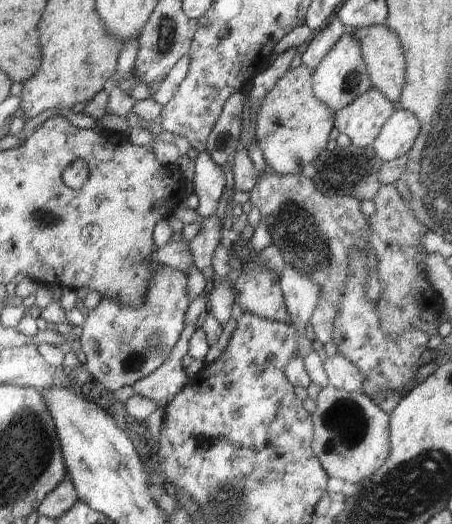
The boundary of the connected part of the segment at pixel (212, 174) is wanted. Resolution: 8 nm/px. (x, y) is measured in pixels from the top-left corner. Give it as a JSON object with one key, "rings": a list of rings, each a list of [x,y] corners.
{"rings":[[[200,152],[196,159],[195,171],[192,175],[194,194],[199,198],[197,213],[199,219],[215,215],[218,203],[225,191],[225,173],[207,152]]]}

